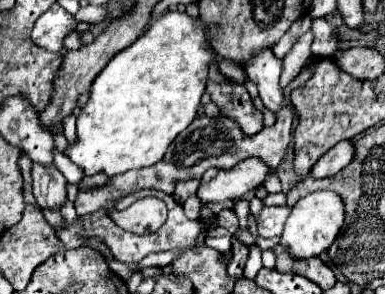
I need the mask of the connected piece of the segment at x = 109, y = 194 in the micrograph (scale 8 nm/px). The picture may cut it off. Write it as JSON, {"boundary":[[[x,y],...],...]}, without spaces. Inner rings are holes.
{"boundary":[[[311,57],[306,62],[305,66],[299,75],[289,84],[283,88],[283,94],[287,98],[285,108],[281,108],[277,112],[277,122],[271,128],[263,128],[259,134],[255,136],[245,136],[241,132],[241,128],[225,118],[225,116],[215,116],[209,118],[205,114],[199,114],[193,122],[191,128],[185,128],[177,138],[175,144],[171,144],[171,148],[167,150],[167,156],[163,156],[163,160],[159,160],[159,164],[155,164],[155,168],[139,168],[139,170],[131,170],[125,172],[123,176],[115,176],[111,178],[107,184],[103,186],[91,186],[91,188],[79,188],[79,194],[75,198],[75,210],[79,216],[83,214],[91,214],[97,210],[107,210],[109,214],[113,214],[115,210],[115,200],[123,198],[131,192],[137,190],[145,190],[145,188],[153,188],[153,190],[163,190],[167,194],[173,194],[175,184],[181,180],[191,180],[191,178],[201,178],[203,172],[207,168],[231,168],[235,164],[239,164],[241,160],[247,160],[251,156],[263,160],[269,168],[277,168],[289,142],[291,142],[291,124],[293,124],[293,112],[291,112],[291,98],[289,94],[296,88],[303,86],[312,76],[317,62],[316,57]]]}

